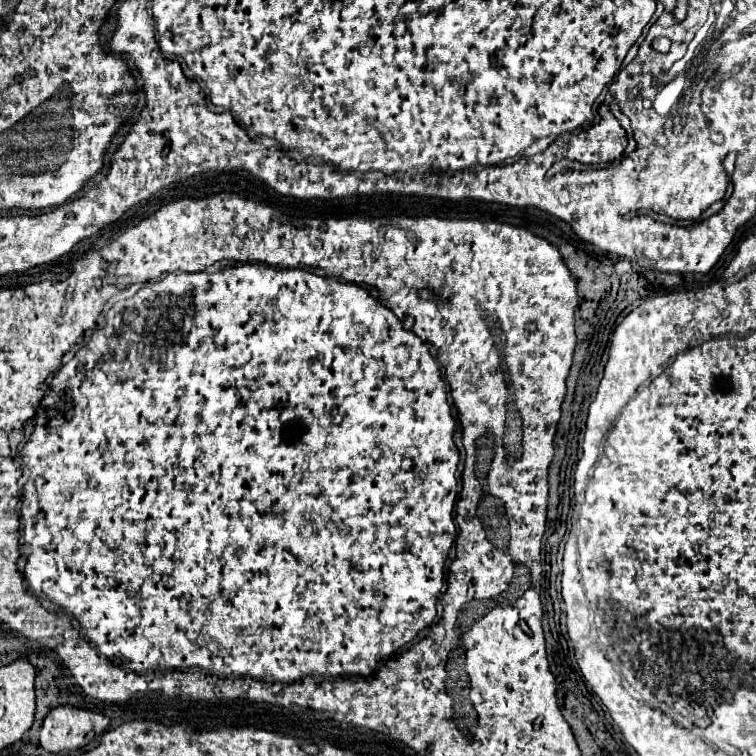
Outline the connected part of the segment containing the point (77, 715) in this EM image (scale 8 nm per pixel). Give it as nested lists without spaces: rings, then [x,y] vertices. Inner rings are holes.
[[[59,705],[53,707],[43,719],[39,741],[41,747],[49,753],[75,751],[87,745],[89,731],[103,733],[105,731],[103,717],[87,709]]]

